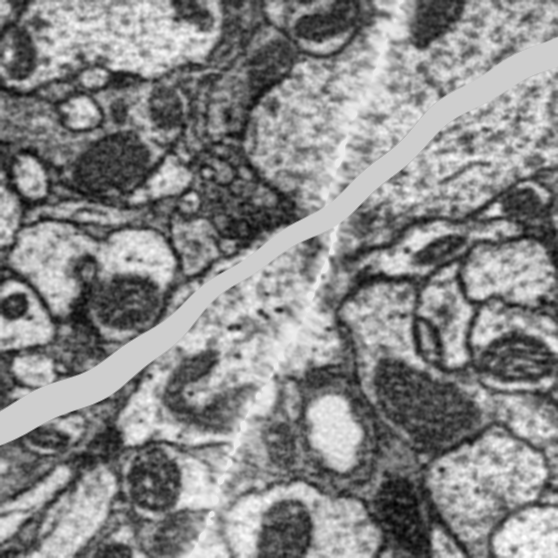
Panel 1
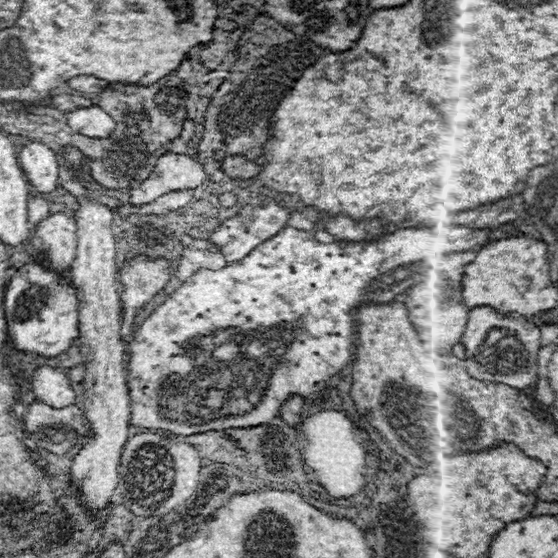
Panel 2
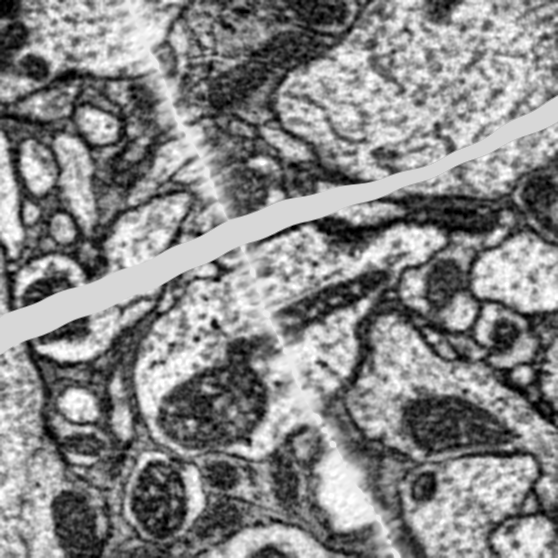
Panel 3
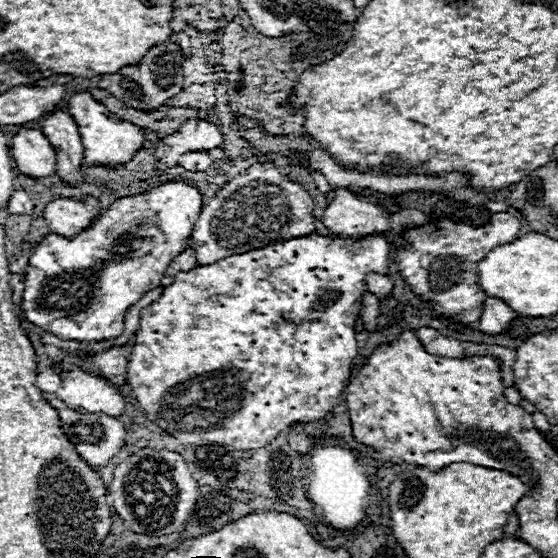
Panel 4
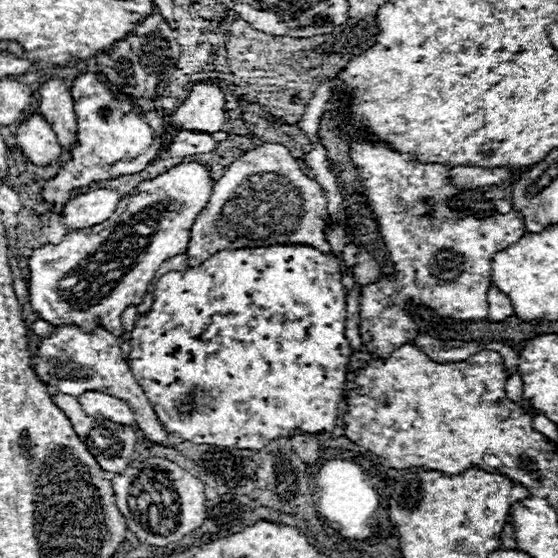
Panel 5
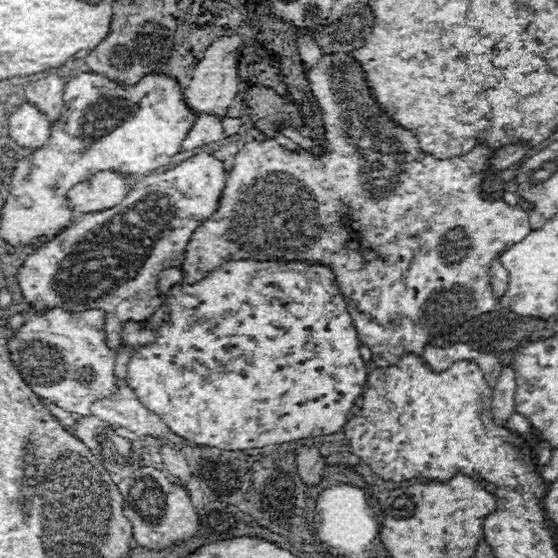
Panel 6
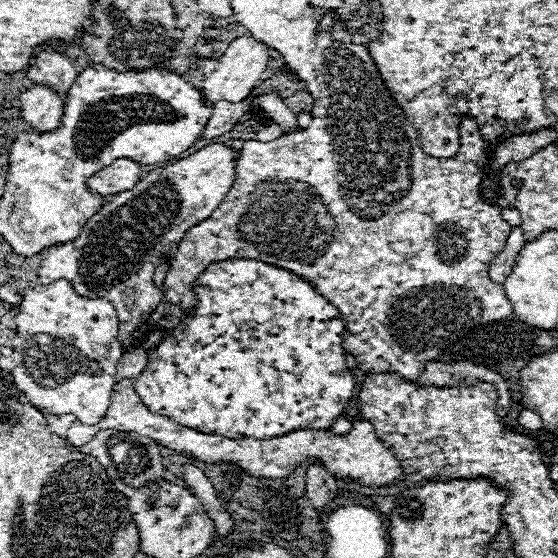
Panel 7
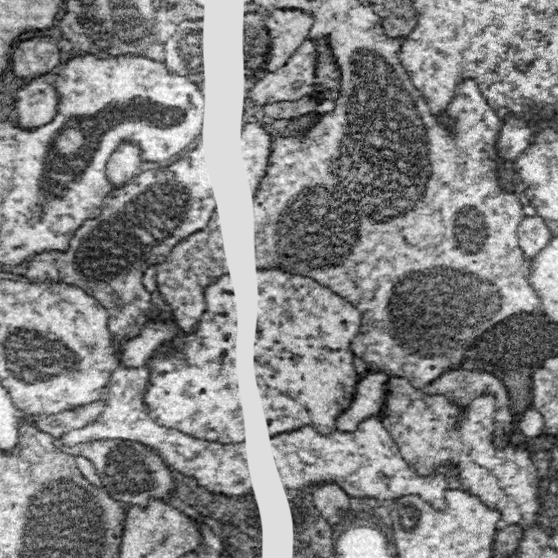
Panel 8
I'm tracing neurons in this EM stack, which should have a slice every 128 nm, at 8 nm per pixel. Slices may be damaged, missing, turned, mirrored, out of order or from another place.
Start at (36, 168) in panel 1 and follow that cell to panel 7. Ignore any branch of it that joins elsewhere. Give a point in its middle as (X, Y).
(42, 107)

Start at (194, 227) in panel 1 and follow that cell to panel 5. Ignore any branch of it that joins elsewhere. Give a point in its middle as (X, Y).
(176, 263)

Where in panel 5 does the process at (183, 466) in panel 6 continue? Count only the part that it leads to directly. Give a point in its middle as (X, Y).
(74, 361)

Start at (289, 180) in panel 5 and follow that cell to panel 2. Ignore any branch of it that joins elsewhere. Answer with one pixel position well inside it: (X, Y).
(251, 226)

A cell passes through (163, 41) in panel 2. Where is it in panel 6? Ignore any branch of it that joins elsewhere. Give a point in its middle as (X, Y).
(13, 21)

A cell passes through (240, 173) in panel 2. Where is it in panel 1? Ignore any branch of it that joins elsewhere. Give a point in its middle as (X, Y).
(224, 172)

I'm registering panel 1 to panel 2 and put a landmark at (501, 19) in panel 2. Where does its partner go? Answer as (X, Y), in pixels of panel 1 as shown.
(504, 14)

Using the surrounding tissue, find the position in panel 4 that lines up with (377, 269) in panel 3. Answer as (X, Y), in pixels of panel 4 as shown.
(377, 268)

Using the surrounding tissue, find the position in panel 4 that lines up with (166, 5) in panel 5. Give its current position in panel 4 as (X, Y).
(174, 8)

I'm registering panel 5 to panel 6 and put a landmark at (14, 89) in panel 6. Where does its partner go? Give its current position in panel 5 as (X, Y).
(20, 79)

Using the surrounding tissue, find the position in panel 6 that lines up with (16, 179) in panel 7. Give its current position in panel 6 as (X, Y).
(5, 187)

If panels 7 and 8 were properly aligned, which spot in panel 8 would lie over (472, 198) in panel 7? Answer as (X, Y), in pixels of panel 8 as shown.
(489, 194)

